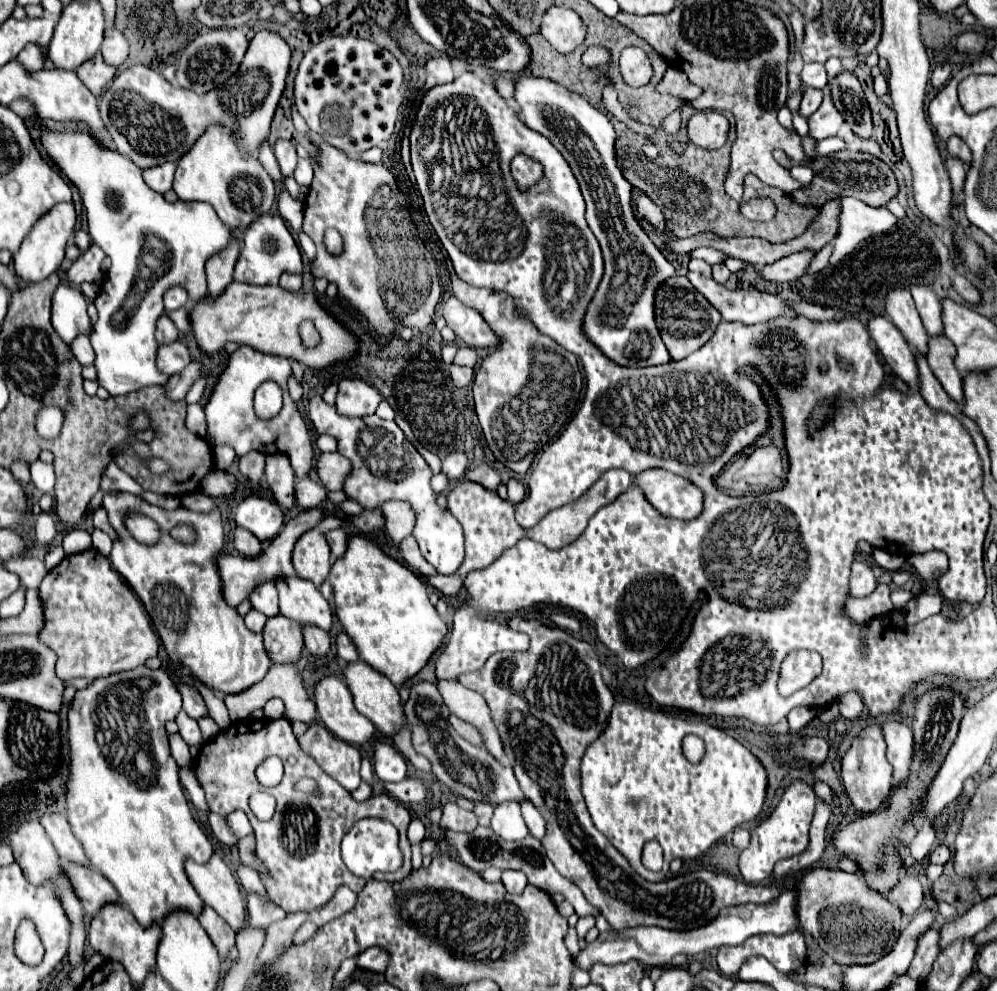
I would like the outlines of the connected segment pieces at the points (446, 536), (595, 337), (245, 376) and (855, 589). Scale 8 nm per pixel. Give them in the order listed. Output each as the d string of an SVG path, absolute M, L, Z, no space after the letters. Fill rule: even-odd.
M321 396L311 398L307 414L317 430L317 434L329 434L337 440L337 452L351 460L351 474L343 480L343 492L349 500L355 500L363 512L359 516L349 516L347 520L363 534L375 534L385 530L385 516L381 506L391 500L407 502L415 512L413 538L417 540L425 560L443 576L457 572L465 558L465 540L461 524L451 516L447 508L437 504L437 494L431 488L433 472L417 448L407 440L401 428L393 420L381 420L379 416L347 418L339 416L335 406L329 406Z
M519 74L515 78L515 100L521 106L521 120L549 138L571 166L587 204L587 224L603 250L605 276L585 314L587 338L621 366L669 362L671 356L653 320L653 294L663 280L675 274L675 268L647 238L631 210L633 188L615 162L615 130L611 120L581 94L547 78Z
M239 346L227 360L225 368L221 370L213 392L205 404L205 416L207 416L207 436L205 440L211 442L227 442L235 450L237 456L243 456L251 450L259 450L265 454L283 452L289 456L291 466L297 474L295 484L295 498L303 508L314 508L326 500L327 489L319 482L309 480L307 474L313 468L313 450L311 450L311 436L305 426L305 422L299 416L297 406L289 398L287 380L291 376L291 364L285 358L277 358L271 354L261 354L253 350L251 346ZM265 380L273 380L283 388L283 408L281 412L271 420L257 418L253 410L253 388L263 384Z
M853 562L849 576L849 594L855 598L865 598L873 594L877 588L875 576L865 562Z

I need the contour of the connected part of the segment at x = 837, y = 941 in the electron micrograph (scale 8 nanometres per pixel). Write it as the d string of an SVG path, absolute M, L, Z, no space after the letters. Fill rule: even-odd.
M809 868L797 882L795 892L801 928L809 932L815 942L819 942L829 958L843 966L875 962L897 942L903 920L901 910L877 892L869 890L864 878L856 873Z

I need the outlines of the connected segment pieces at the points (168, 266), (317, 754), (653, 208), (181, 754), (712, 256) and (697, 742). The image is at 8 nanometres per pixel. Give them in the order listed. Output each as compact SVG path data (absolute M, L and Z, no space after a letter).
M87 128L77 134L45 130L41 134L41 140L53 162L79 188L87 212L89 234L93 242L101 246L103 252L111 258L107 280L103 282L101 292L95 300L99 318L91 336L91 344L97 354L95 368L99 372L99 386L109 390L111 396L125 396L145 386L165 384L167 376L155 364L159 347L155 337L155 325L163 312L163 296L169 288L181 284L187 290L191 304L203 300L207 296L205 264L209 256L215 256L217 252L221 252L221 248L229 246L231 230L219 220L213 206L205 202L167 202L159 192L151 190L143 182L141 168L137 168L133 160L121 156L115 148L99 146L87 134Z
M316 722L309 725L298 742L301 749L309 752L331 778L335 778L343 788L353 792L361 782L361 754L355 746L337 740L333 735L325 726Z
M641 194L641 196L637 198L637 218L649 222L653 228L657 228L657 230L661 230L661 232L665 232L665 228L667 228L661 208L659 208L657 204L653 204L645 194Z
M173 734L173 736L169 736L169 744L171 744L171 754L173 754L175 762L177 762L177 764L189 764L191 754L189 754L187 742L185 742L181 736Z
M695 248L693 252L689 252L690 258L703 259L710 265L722 264L727 258L723 252L717 252L715 248Z
M689 734L685 740L683 740L683 756L691 762L691 764L699 764L701 762L701 756L705 756L705 744L701 738Z

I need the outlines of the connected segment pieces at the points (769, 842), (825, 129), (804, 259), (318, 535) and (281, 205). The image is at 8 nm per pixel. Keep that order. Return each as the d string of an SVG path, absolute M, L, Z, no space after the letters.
M793 782L785 790L785 794L783 794L779 806L773 810L773 814L765 822L761 822L759 828L755 828L751 832L749 848L745 848L739 856L739 870L741 870L741 876L745 882L757 884L757 882L769 878L777 860L797 856L807 848L807 840L809 840L807 832L809 832L809 822L813 818L813 810L815 810L813 786L809 786L805 782Z
M829 86L823 88L823 94L825 96L823 96L823 102L821 102L819 110L809 116L809 136L813 136L815 140L837 136L837 132L843 124L843 116L833 106L833 100L829 96Z
M795 252L791 254L789 258L781 258L779 262L773 262L769 266L761 266L759 268L759 274L765 278L765 280L775 280L775 282L791 282L799 276L805 274L805 270L809 268L813 256L817 252Z
M325 518L317 528L305 532L293 550L293 566L299 578L311 580L315 586L321 586L331 570L331 550L325 540L325 532L331 528L343 526L341 518Z
M281 188L281 194L277 196L277 210L279 216L289 222L289 226L299 232L301 230L301 222L303 222L303 202L295 200L285 188Z

